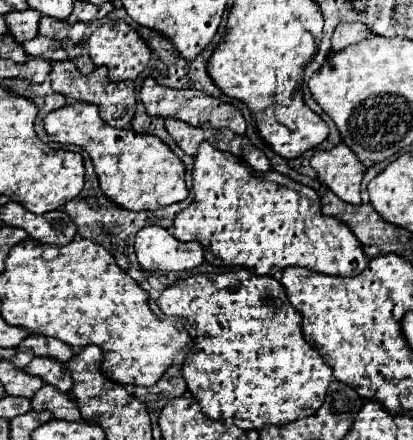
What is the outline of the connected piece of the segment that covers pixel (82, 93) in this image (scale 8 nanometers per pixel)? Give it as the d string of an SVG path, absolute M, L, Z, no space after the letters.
M56 60L52 64L50 80L52 80L52 88L58 94L68 96L72 100L96 104L100 108L100 116L114 128L128 128L130 120L134 118L134 112L136 112L136 88L134 88L134 82L120 82L120 84L110 82L106 66L96 66L94 72L90 72L90 76L82 76L78 72L78 68L74 68L74 64L70 60L64 60L64 62Z

